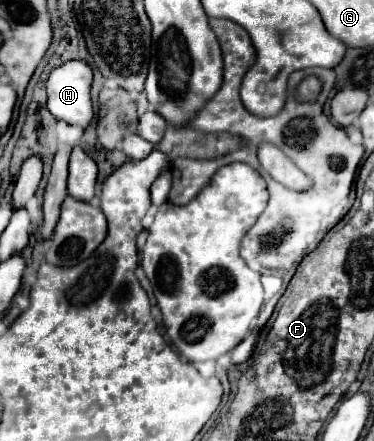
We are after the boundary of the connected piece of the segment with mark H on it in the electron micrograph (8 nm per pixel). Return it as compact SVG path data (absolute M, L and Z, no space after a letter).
M66 61L56 67L48 81L48 109L56 119L86 127L92 121L94 109L90 99L94 71L86 61Z

